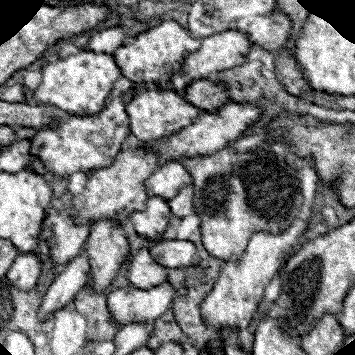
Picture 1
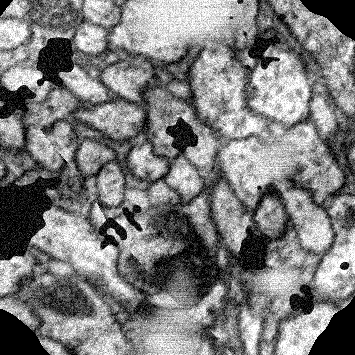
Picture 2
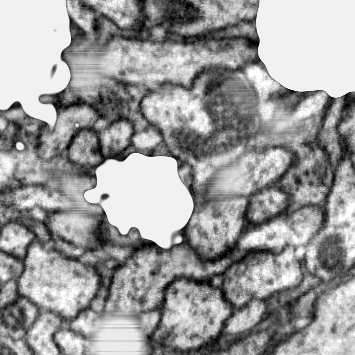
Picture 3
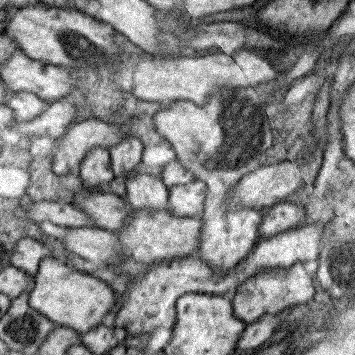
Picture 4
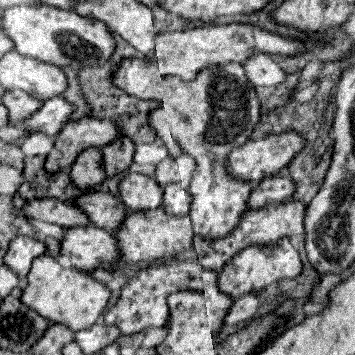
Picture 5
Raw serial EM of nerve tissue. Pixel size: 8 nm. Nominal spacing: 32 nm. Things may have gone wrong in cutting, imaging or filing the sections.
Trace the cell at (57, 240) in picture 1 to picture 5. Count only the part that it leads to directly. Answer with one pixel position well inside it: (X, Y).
(91, 247)

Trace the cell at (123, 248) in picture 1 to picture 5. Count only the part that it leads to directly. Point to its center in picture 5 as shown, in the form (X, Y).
(107, 212)

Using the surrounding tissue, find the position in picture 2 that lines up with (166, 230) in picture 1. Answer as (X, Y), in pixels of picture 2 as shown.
(133, 178)

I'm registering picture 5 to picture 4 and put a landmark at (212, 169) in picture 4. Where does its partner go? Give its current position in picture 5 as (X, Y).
(199, 143)

